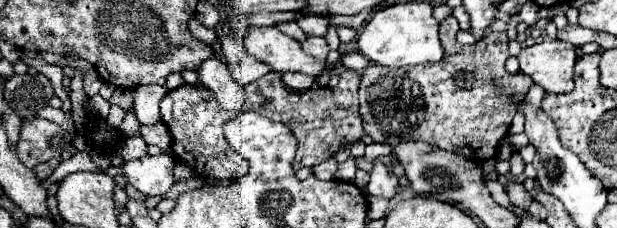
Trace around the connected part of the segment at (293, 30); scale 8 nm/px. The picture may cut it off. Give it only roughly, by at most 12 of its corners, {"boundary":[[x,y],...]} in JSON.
{"boundary":[[294,20],[278,22],[276,28],[298,42],[304,42],[306,34]]}

